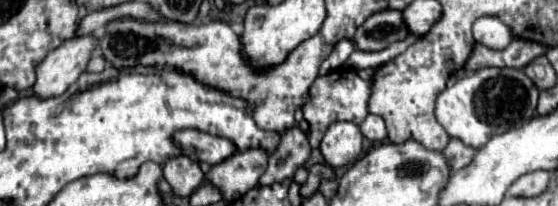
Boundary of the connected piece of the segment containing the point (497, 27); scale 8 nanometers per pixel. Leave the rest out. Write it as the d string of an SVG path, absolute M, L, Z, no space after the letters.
M488 16L478 18L472 26L472 32L478 44L484 44L492 50L504 50L514 38L508 24L500 22L498 18L488 18Z

